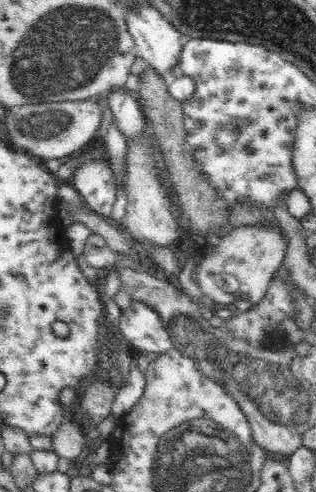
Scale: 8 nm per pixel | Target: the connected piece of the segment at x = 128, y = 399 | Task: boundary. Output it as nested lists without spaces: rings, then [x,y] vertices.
[[[133,359],[130,367],[129,378],[125,384],[117,388],[117,394],[115,394],[115,400],[111,406],[111,414],[118,420],[139,402],[139,398],[143,396],[143,390],[145,390],[144,372],[138,369],[136,359]]]

